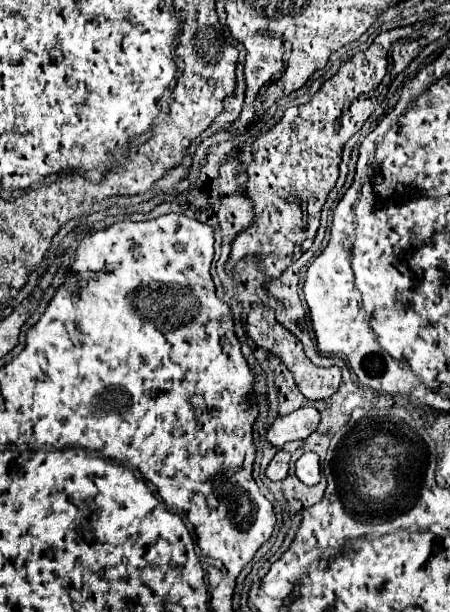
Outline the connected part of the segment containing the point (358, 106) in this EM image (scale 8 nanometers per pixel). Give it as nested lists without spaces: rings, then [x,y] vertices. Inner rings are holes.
[[[418,25],[398,27],[380,33],[374,43],[346,61],[334,77],[322,83],[320,91],[300,107],[286,109],[284,117],[252,145],[254,161],[248,167],[248,197],[254,203],[254,223],[242,231],[228,259],[228,273],[246,255],[260,255],[264,271],[280,277],[288,265],[312,247],[320,225],[320,209],[338,179],[338,165],[344,143],[360,131],[364,121],[382,103],[390,85],[390,47],[414,31]]]

